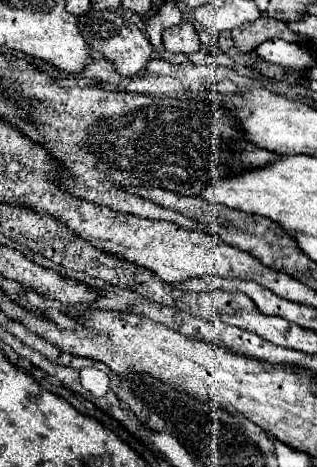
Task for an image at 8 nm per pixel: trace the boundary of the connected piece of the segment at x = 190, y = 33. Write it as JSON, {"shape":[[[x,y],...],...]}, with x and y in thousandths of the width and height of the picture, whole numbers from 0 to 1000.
{"shape":[[[574,47],[562,56],[543,56],[543,60],[517,64],[511,90],[517,90],[517,103],[530,111],[606,116],[606,111],[625,111],[625,103],[631,103],[618,60],[599,47]]]}

